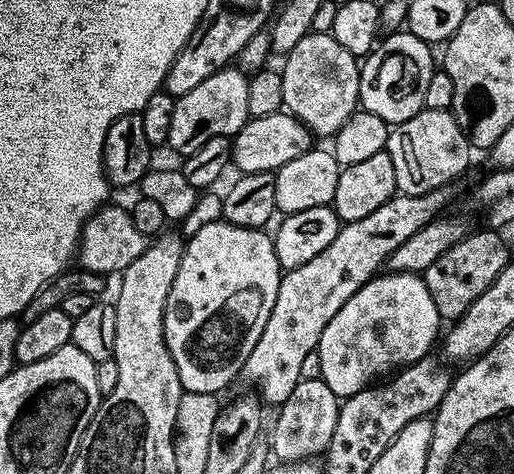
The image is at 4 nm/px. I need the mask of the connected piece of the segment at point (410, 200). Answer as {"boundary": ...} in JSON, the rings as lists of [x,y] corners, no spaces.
{"boundary":[[[447,185],[426,194],[398,192],[387,200],[387,204],[379,204],[371,216],[344,223],[339,236],[335,236],[319,256],[282,273],[275,308],[271,308],[271,316],[267,316],[267,324],[263,324],[263,336],[259,336],[259,344],[251,348],[251,356],[247,356],[240,372],[240,377],[246,378],[266,403],[280,404],[295,392],[295,384],[301,382],[303,360],[316,350],[323,328],[331,324],[331,316],[335,316],[363,284],[377,277],[399,244],[415,236],[419,228],[444,211],[441,209],[452,200],[453,189],[452,185]]]}

